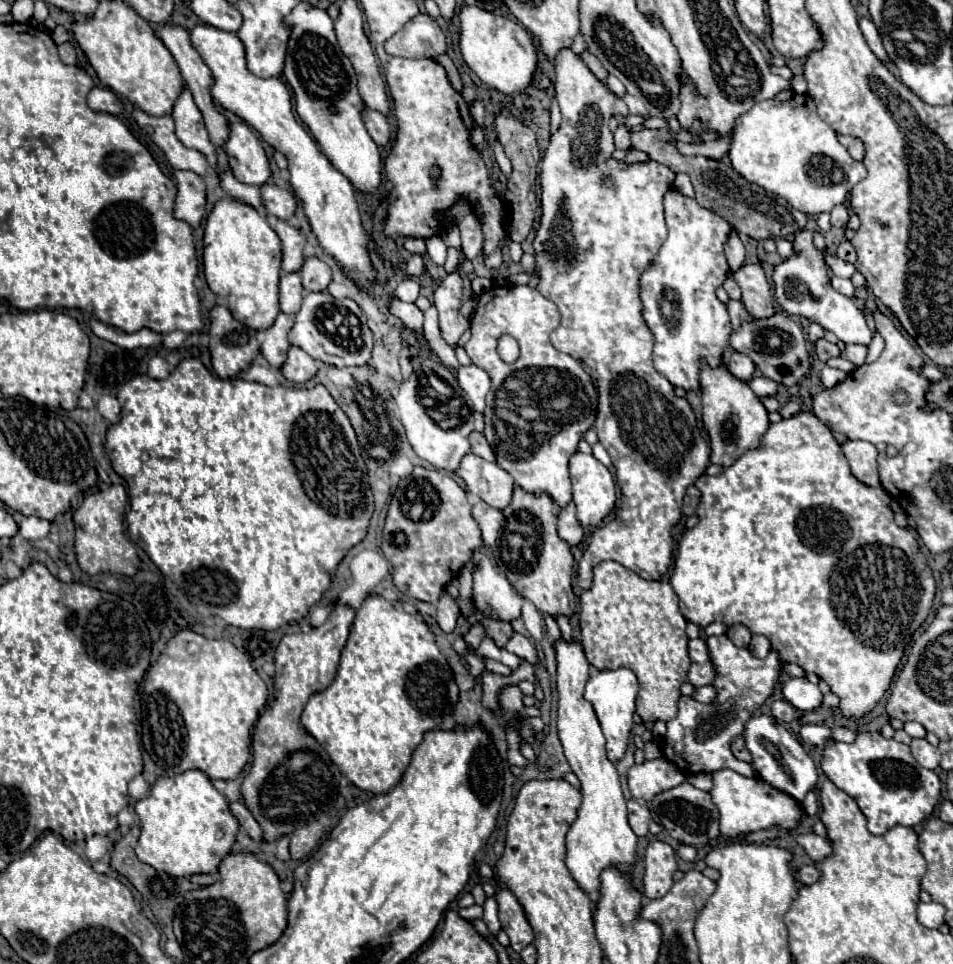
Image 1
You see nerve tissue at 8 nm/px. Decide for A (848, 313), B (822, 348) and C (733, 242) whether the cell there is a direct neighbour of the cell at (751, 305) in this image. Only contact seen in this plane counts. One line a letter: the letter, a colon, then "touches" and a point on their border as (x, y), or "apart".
A: touches (774, 295)
B: apart
C: touches (739, 269)

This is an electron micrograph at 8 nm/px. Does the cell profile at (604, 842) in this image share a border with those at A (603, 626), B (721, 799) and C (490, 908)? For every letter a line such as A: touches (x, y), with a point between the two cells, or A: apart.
A: touches (585, 654)
B: apart
C: apart

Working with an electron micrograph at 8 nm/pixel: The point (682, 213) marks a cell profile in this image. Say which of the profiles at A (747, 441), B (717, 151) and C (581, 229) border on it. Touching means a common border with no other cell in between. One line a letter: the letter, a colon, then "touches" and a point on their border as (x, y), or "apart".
A: touches (709, 365)
B: apart
C: touches (641, 300)

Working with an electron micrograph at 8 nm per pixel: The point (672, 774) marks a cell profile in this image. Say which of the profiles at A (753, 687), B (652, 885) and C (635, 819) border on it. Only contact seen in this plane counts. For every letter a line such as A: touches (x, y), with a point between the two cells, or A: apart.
A: touches (674, 764)
B: apart
C: touches (640, 800)

